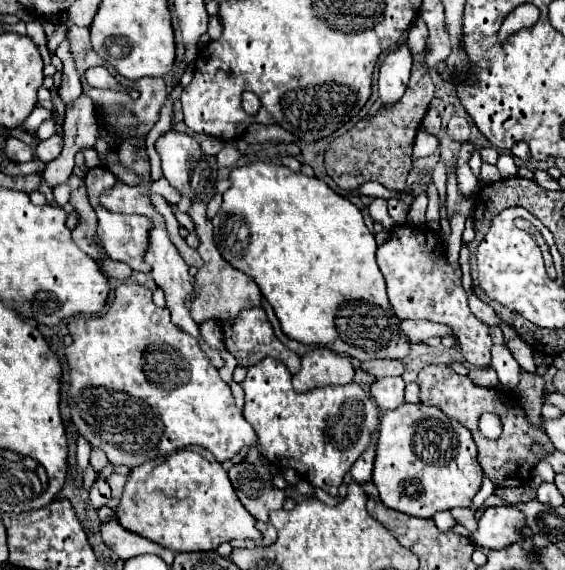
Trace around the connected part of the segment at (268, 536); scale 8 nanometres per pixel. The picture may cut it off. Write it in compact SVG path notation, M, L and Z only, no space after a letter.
M258 523L256 525L262 533L262 539L260 541L254 541L254 545L272 545L276 541L276 529L272 523Z

